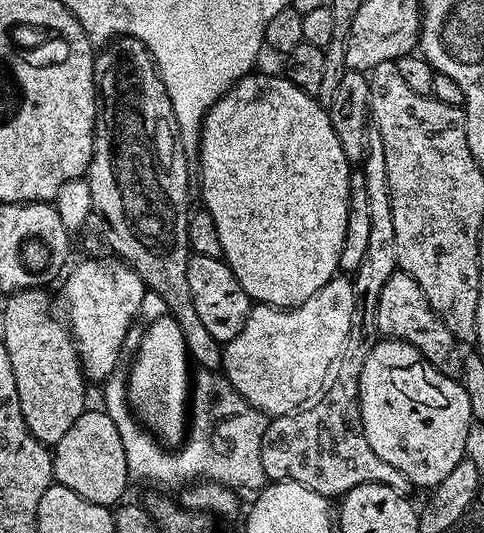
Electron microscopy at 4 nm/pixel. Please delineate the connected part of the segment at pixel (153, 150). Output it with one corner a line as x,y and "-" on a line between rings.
117,36
108,44
102,45
96,51
93,59
93,79
97,81
99,105
97,108
97,123
93,129
93,155
91,156
91,164
87,171
87,181
91,188
94,215
98,219
101,217
101,222
105,225
105,238
109,241
110,248
117,253
116,257
124,262
125,265
130,266
145,281
148,289
159,292
159,296
163,296
163,304
165,305
168,317
173,318
183,332
183,340
185,341
185,347
189,350
190,359
200,369
220,371
222,369
222,343
217,342
215,336
211,336
211,332
207,332
203,319
200,318
199,311
195,308
195,300
191,300
191,284
187,284
187,264
191,257
188,240
188,224
191,215
191,205
189,206
189,162
191,162
191,158
190,155
185,153
183,148
181,129
175,120
175,112
171,108
171,96
167,96
167,88
159,76
157,66
153,63
153,57
149,54
149,49
134,38

